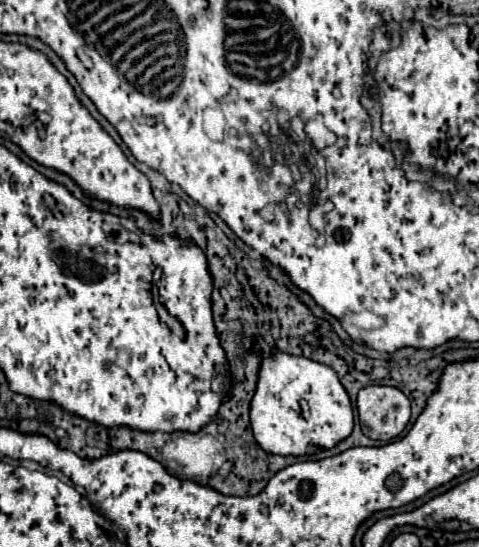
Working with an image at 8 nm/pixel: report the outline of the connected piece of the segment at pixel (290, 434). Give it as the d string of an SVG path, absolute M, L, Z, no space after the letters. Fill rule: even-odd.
M261 335L253 337L251 351L261 355L261 365L249 421L255 441L263 451L275 455L305 455L309 445L331 449L349 437L353 429L353 407L337 373L329 365L279 351L277 347L267 345ZM303 399L309 405L309 419L303 419Z

